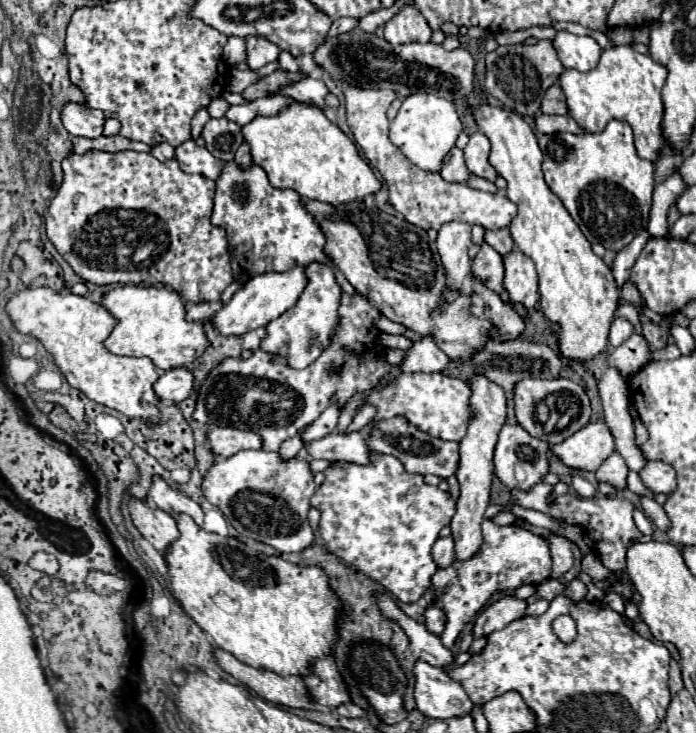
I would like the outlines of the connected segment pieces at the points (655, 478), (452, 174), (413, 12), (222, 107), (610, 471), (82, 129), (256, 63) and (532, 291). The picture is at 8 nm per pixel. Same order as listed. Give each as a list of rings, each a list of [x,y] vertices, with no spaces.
[[[648,462],[638,474],[652,494],[670,494],[674,490],[674,470],[668,464]]]
[[[454,146],[446,154],[446,158],[442,162],[442,168],[440,168],[440,176],[444,180],[450,180],[450,182],[460,182],[460,184],[468,182],[470,172],[468,172],[468,168],[464,164],[464,156],[462,156],[462,150],[458,146]]]
[[[404,4],[392,20],[388,20],[382,28],[384,38],[390,44],[408,44],[408,42],[430,42],[432,28],[426,18],[418,12],[418,8]]]
[[[214,98],[214,100],[210,102],[210,106],[208,106],[208,112],[210,112],[212,118],[222,118],[228,106],[230,106],[230,104],[228,104],[224,98]]]
[[[614,452],[610,458],[606,458],[602,462],[602,466],[596,472],[596,480],[598,482],[608,482],[616,488],[626,488],[626,474],[628,474],[628,466],[622,460],[622,456],[618,452]]]
[[[66,102],[62,106],[62,124],[72,136],[86,136],[86,138],[98,138],[102,136],[104,128],[104,114],[102,110],[94,110],[86,104]]]
[[[248,36],[246,38],[246,62],[250,68],[262,68],[268,62],[276,60],[280,48],[262,36]]]
[[[514,248],[504,256],[504,268],[504,288],[508,290],[510,300],[520,302],[528,310],[532,310],[540,300],[538,274],[534,272],[534,262],[518,248]]]

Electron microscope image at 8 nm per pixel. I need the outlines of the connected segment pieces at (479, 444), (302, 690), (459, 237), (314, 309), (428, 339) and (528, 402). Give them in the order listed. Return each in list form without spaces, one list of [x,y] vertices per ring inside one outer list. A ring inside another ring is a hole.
[[[476,376],[472,382],[468,382],[472,388],[470,408],[472,418],[468,424],[468,432],[460,442],[460,462],[456,470],[456,478],[460,482],[462,494],[458,500],[458,512],[452,526],[452,538],[456,544],[456,560],[470,560],[476,556],[482,548],[482,522],[484,512],[490,502],[490,482],[494,476],[494,446],[498,442],[498,434],[502,426],[506,424],[506,412],[508,412],[508,398],[504,392],[498,392],[498,384],[486,380],[486,376]]]
[[[222,648],[214,650],[214,658],[218,666],[234,676],[240,684],[252,688],[258,696],[262,696],[268,702],[288,706],[288,708],[310,708],[312,700],[306,692],[306,684],[300,676],[278,676],[270,670],[258,670],[252,666],[246,666],[238,662],[230,652],[224,652]]]
[[[458,220],[444,224],[438,230],[436,244],[438,244],[440,260],[446,268],[446,288],[442,300],[454,302],[460,296],[462,284],[470,274],[470,258],[468,258],[468,246],[472,244],[470,224]]]
[[[312,262],[304,268],[304,272],[308,284],[298,302],[266,326],[266,338],[260,344],[260,348],[272,354],[276,362],[288,364],[298,370],[308,368],[332,344],[332,334],[338,328],[338,306],[342,296],[342,288],[330,266],[322,262]]]
[[[432,334],[420,336],[420,340],[412,342],[412,348],[406,350],[406,356],[400,364],[392,366],[392,370],[380,380],[378,388],[386,384],[394,384],[404,372],[442,372],[450,358],[438,348]]]
[[[554,378],[554,380],[522,380],[516,384],[514,390],[514,414],[518,418],[518,422],[532,434],[538,436],[542,440],[546,440],[548,444],[558,444],[562,440],[566,440],[568,436],[572,436],[576,430],[584,428],[586,424],[590,424],[590,400],[584,392],[584,388],[576,382],[572,382],[570,378]],[[554,392],[570,392],[580,400],[580,414],[578,420],[572,420],[568,424],[568,428],[555,430],[551,434],[546,434],[542,424],[536,420],[536,406],[538,402],[542,402],[548,394]]]

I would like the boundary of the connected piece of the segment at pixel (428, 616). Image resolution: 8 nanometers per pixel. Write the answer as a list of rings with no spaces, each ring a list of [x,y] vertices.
[[[430,606],[430,608],[424,612],[424,624],[426,624],[426,628],[428,628],[432,634],[440,636],[440,634],[444,632],[444,624],[446,624],[446,614],[444,614],[444,610],[442,610],[440,606]]]

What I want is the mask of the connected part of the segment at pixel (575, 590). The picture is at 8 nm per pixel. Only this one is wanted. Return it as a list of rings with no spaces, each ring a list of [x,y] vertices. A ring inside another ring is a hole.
[[[574,578],[572,582],[566,582],[564,584],[564,594],[570,598],[570,600],[582,600],[584,596],[586,596],[586,586],[578,580],[578,578]]]

